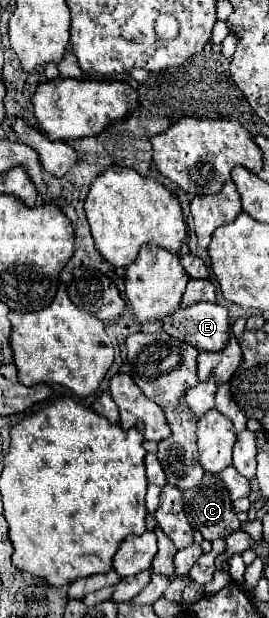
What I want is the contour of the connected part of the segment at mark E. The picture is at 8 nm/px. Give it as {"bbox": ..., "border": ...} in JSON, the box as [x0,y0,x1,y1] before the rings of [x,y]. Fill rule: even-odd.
{"bbox":[161,302,229,350],"border":[[[197,302],[161,318],[163,330],[197,350],[221,350],[229,340],[229,312],[215,302]]]}

